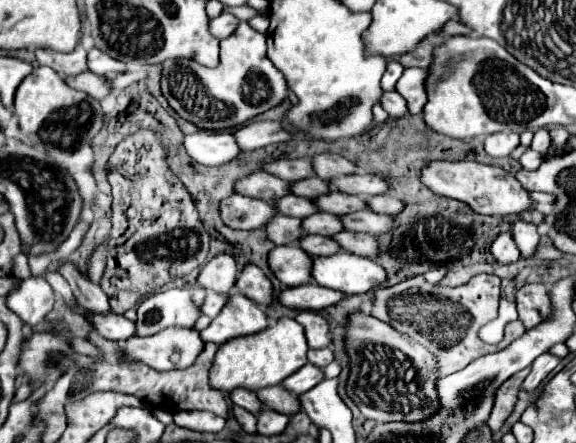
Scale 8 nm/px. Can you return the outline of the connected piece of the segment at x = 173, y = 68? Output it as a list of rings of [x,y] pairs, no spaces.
[[[241,22],[229,38],[221,40],[221,64],[217,68],[203,68],[197,62],[165,62],[161,90],[169,106],[201,130],[237,128],[279,106],[289,96],[283,74],[267,58],[267,36],[253,30],[247,22]]]

